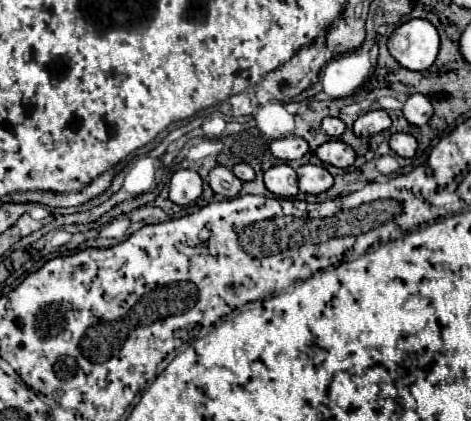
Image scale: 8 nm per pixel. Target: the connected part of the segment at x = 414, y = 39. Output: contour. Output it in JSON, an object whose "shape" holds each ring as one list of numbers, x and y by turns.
{"shape":[[422,18,404,22,388,40,390,54,408,70,428,70,438,56,438,46,438,32]]}

